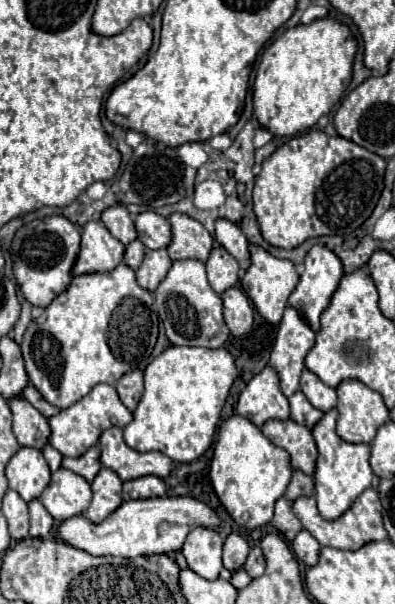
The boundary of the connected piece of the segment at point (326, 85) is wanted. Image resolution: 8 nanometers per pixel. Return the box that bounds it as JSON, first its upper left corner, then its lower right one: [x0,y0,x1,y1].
[253,17,357,137]

